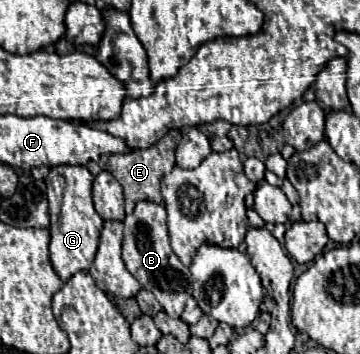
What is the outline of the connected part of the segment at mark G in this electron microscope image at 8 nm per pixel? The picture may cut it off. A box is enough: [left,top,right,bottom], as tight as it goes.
[45,166,103,282]

